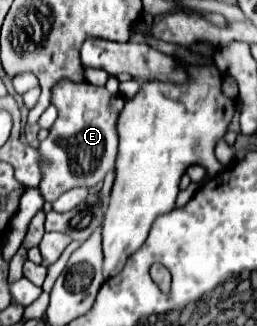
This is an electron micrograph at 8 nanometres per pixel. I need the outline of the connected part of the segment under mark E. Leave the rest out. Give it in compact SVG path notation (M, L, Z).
M60 80L52 88L52 106L60 110L74 108L74 116L58 116L50 126L50 134L40 142L38 154L42 158L42 182L40 190L46 202L54 202L60 194L86 186L92 188L104 180L104 176L114 170L116 160L116 118L124 106L124 96L110 94L104 86L94 86L90 82Z

